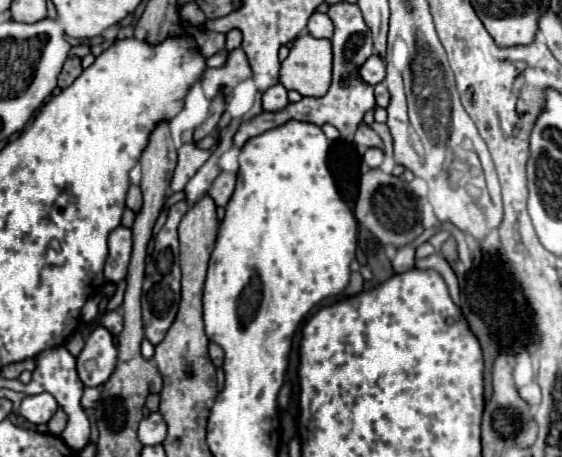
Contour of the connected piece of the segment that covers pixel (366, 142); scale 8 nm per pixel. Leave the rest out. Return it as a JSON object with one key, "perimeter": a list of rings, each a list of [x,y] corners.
{"perimeter":[[[366,123],[358,125],[356,135],[354,135],[354,143],[362,145],[362,147],[382,147],[382,139]]]}

